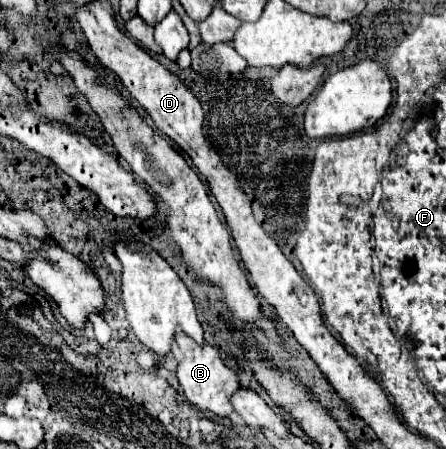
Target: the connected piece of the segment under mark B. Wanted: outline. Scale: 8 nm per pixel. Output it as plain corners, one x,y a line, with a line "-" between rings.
177,333
177,345
183,351
183,361
179,363
177,377
179,377
179,385
185,391
187,401
201,411
211,411
217,417
227,419
233,413
231,395
239,389
239,379
235,371
223,365
217,349
211,345
197,345
193,339
185,337
183,333

